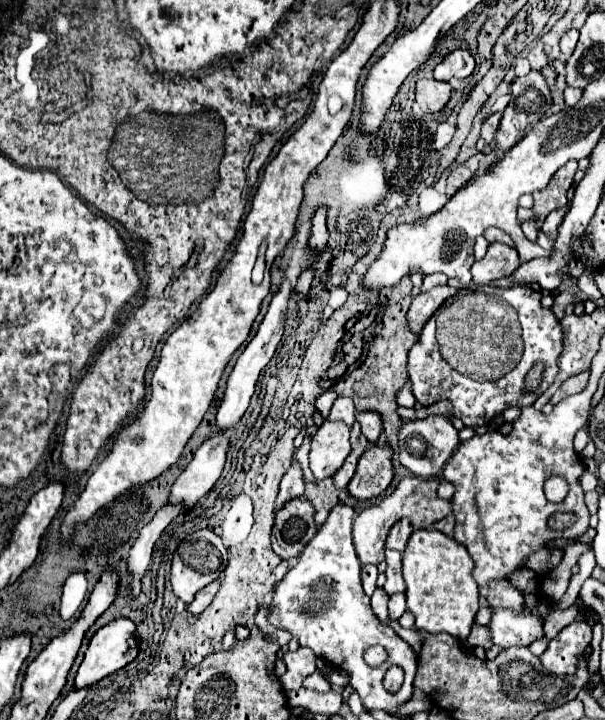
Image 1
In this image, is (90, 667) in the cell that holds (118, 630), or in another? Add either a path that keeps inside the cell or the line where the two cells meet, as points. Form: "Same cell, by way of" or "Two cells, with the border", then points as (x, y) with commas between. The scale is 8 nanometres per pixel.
Same cell, by way of (92, 661)

